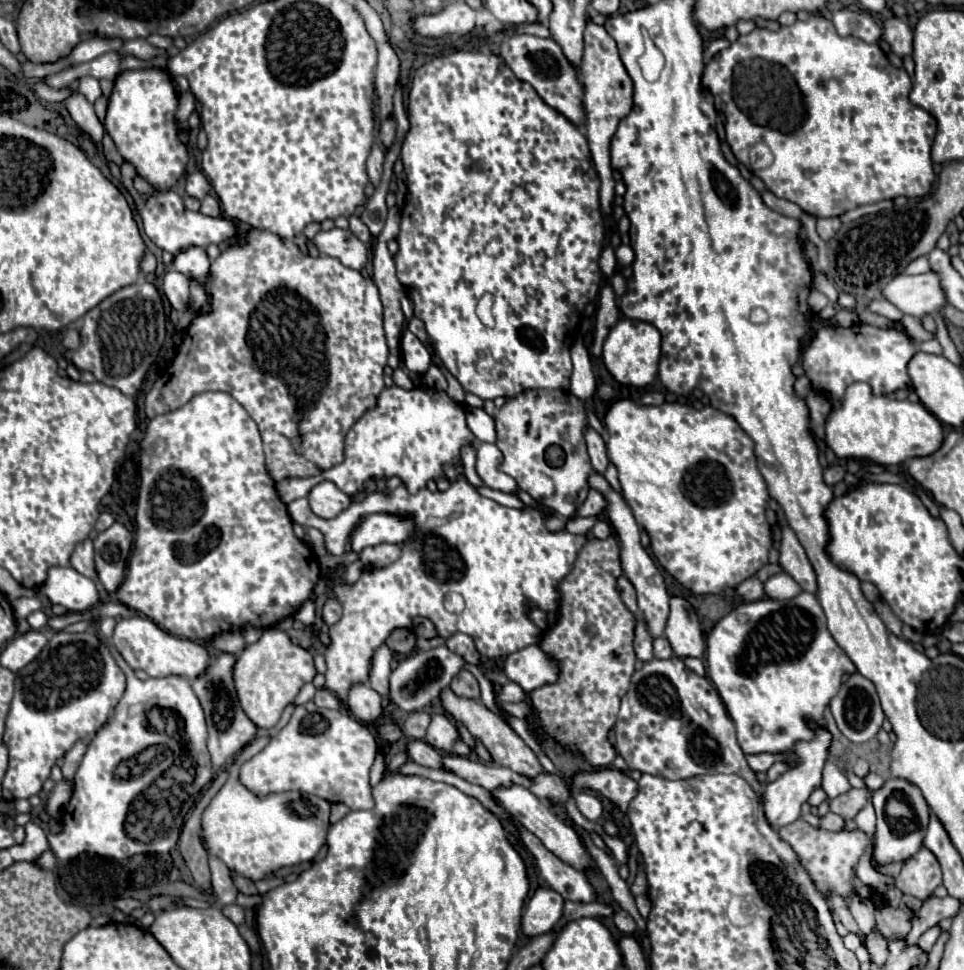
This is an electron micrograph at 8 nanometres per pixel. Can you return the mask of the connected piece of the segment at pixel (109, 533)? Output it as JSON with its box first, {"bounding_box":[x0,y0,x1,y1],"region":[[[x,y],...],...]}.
{"bounding_box":[93,523,131,593],"region":[[[113,523],[93,541],[97,577],[109,593],[115,591],[123,579],[127,557],[131,551],[131,541],[131,533],[121,523]]]}

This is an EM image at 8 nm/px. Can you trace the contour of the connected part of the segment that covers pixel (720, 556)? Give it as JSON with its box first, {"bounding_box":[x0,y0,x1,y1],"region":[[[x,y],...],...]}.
{"bounding_box":[605,399,771,595],"region":[[[621,399],[609,405],[605,427],[609,431],[607,453],[619,471],[623,499],[629,503],[637,523],[649,533],[651,549],[661,567],[685,589],[699,595],[721,593],[737,587],[767,565],[771,527],[767,523],[765,505],[769,493],[757,469],[753,441],[733,417],[713,407],[701,411],[681,403],[637,407],[633,401]]]}

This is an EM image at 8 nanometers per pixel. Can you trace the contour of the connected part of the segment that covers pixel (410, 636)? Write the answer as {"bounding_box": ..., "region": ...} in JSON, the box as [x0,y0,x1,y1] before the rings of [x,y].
{"bounding_box":[385,629,415,655],"region":[[[397,629],[391,633],[391,637],[385,641],[395,653],[405,655],[415,649],[415,633],[409,629]]]}

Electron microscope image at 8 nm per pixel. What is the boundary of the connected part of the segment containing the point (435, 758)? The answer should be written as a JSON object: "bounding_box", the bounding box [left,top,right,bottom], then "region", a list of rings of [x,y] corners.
{"bounding_box":[407,741,441,769],"region":[[[411,741],[407,745],[407,755],[409,755],[411,761],[415,761],[415,763],[419,763],[423,767],[431,767],[431,769],[441,767],[441,753],[437,749],[433,749],[425,741]]]}

